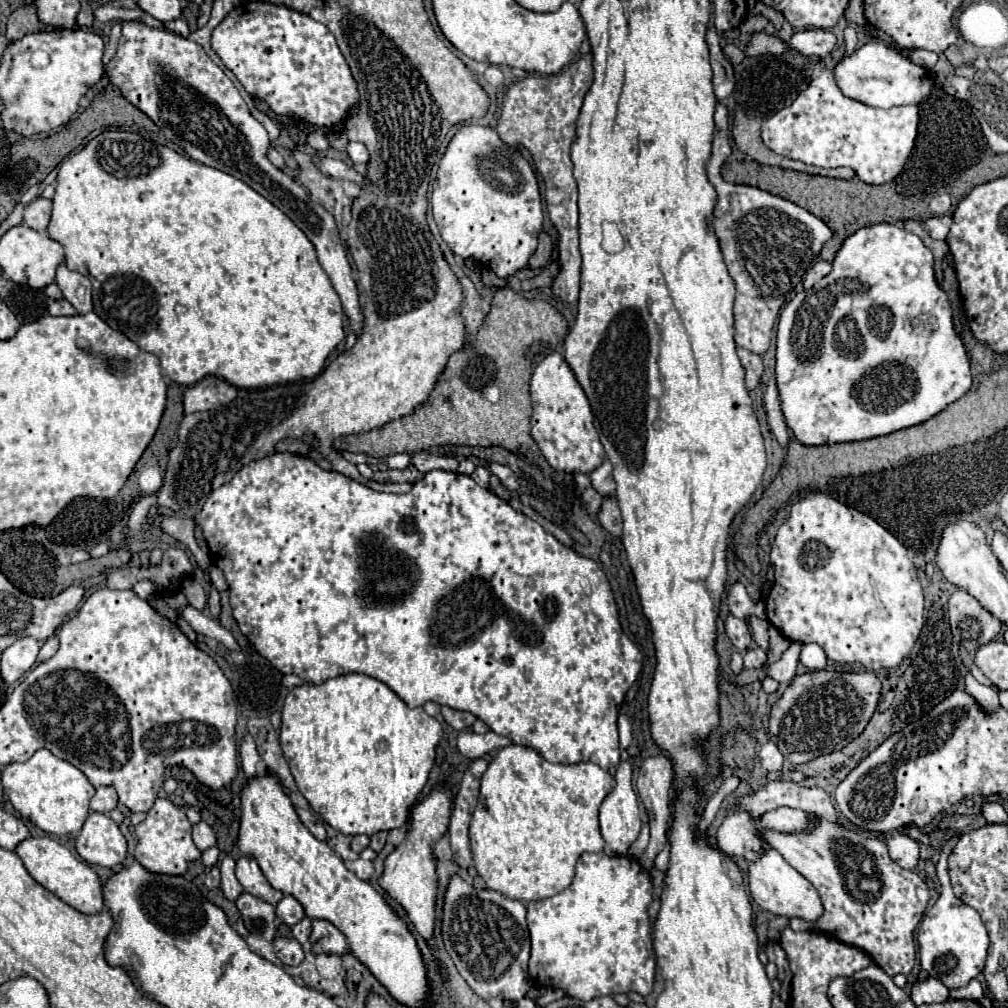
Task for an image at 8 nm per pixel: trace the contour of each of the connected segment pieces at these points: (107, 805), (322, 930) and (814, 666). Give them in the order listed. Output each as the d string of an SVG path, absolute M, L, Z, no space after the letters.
M97 788L95 796L91 798L91 810L107 814L115 806L117 806L117 792L113 788Z
M315 920L313 922L313 932L311 932L311 952L313 954L337 954L345 956L349 952L345 936L325 920Z
M805 644L801 648L799 662L803 666L807 666L809 670L823 670L825 664L827 664L827 656L825 656L825 652L823 652L821 646L817 646L817 644Z

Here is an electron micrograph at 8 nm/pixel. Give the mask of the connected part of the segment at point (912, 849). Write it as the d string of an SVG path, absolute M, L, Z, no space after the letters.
M893 832L887 838L887 848L889 848L889 856L893 862L897 862L901 868L913 870L919 862L919 844L903 834L903 832Z

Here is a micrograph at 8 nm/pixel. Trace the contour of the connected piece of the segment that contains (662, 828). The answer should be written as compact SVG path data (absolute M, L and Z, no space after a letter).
M659 754L659 756L649 756L643 760L643 764L639 766L639 776L637 776L637 790L643 798L643 804L649 812L649 828L651 828L651 840L649 840L649 846L647 850L641 854L639 862L645 870L651 870L653 868L653 862L655 862L655 856L661 852L663 844L667 842L667 828L669 828L669 818L671 818L671 810L669 810L669 788L671 788L671 782L673 782L673 764L667 756Z

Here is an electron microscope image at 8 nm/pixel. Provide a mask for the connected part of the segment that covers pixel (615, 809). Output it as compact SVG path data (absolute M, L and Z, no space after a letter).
M621 762L615 774L615 788L599 808L601 836L607 856L625 856L641 830L637 796L631 788L631 764Z

